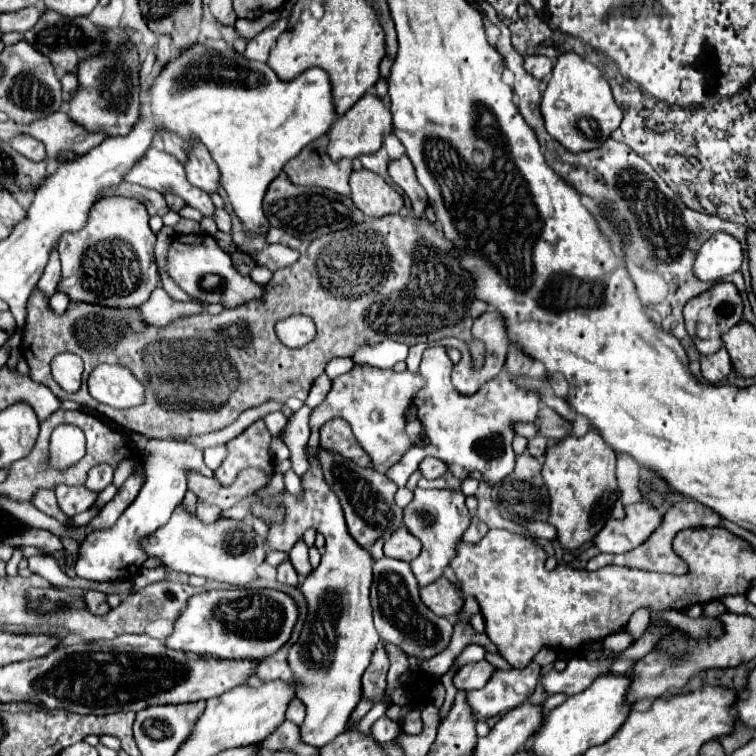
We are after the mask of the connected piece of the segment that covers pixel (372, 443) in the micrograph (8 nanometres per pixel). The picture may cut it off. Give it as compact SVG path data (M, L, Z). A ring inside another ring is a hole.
M355 364L351 372L333 380L333 388L327 394L327 400L323 400L323 404L313 410L309 448L311 450L317 448L319 428L327 420L337 418L337 416L345 418L351 424L353 434L359 440L359 444L373 458L375 470L385 474L395 462L401 460L401 456L413 444L413 440L405 434L405 412L419 388L423 388L423 378L419 374L411 374L407 370L405 372L379 370L379 368Z

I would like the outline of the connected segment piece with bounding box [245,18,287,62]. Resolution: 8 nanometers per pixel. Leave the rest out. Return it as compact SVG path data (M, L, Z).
M281 18L281 20L273 22L269 28L265 28L263 32L259 32L259 34L247 44L245 58L265 62L267 56L269 56L271 46L277 42L277 38L279 38L285 30L287 30L287 18Z

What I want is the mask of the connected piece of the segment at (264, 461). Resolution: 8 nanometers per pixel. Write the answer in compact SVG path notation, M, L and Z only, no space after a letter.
M263 420L253 422L245 432L241 432L237 438L233 438L227 448L229 454L225 462L217 468L217 480L223 486L229 486L235 482L237 474L245 468L259 468L267 474L267 478L275 472L275 462L269 452L271 434Z

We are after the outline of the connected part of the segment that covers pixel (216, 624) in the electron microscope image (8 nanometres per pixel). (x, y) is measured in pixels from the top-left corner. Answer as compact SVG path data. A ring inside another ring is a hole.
M229 588L229 590L207 590L201 594L191 596L187 602L187 608L181 612L179 620L175 622L175 628L171 636L163 642L171 650L183 650L183 652L195 652L199 656L211 654L219 658L251 658L261 660L271 654L275 654L291 636L291 630L297 620L297 606L295 602L277 590L249 590L249 588Z

